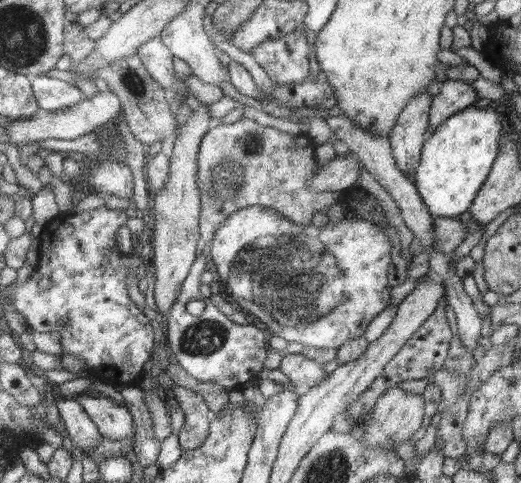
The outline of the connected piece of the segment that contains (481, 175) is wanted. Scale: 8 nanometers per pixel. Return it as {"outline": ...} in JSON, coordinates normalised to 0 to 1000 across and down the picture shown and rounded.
{"outline":[[[912,217],[868,238],[858,253],[821,277],[810,304],[806,344],[795,358],[797,387],[829,447],[875,451],[898,437],[927,389],[958,323],[964,242],[948,224]]]}

